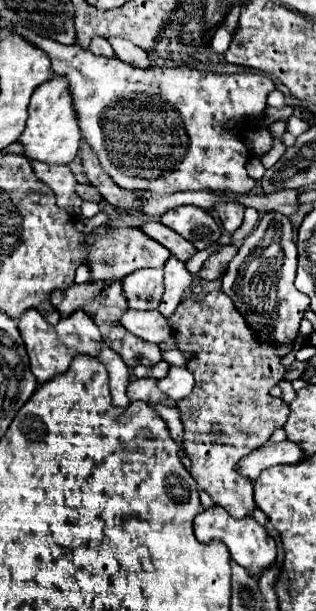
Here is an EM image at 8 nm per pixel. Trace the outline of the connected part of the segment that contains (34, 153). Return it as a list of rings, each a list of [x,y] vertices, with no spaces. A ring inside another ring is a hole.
[[[51,78],[49,82],[39,86],[31,96],[27,128],[19,138],[19,144],[23,144],[23,154],[29,160],[61,166],[61,164],[69,164],[77,156],[79,142],[81,142],[81,130],[73,110],[73,98],[67,90],[67,80]]]

